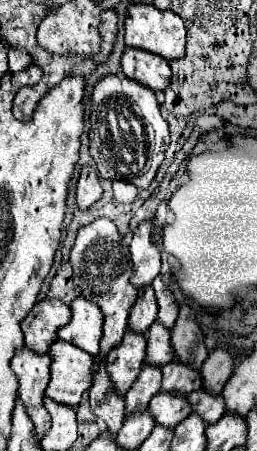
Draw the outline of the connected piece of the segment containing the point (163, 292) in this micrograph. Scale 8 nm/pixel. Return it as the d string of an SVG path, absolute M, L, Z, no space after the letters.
M157 275L155 281L153 281L151 285L153 285L153 289L155 289L155 297L157 297L157 303L159 303L159 315L157 315L157 321L159 321L163 327L171 329L173 323L175 323L175 319L177 319L179 305L177 305L177 301L175 301L171 289L167 287L167 283L163 281L161 275Z

